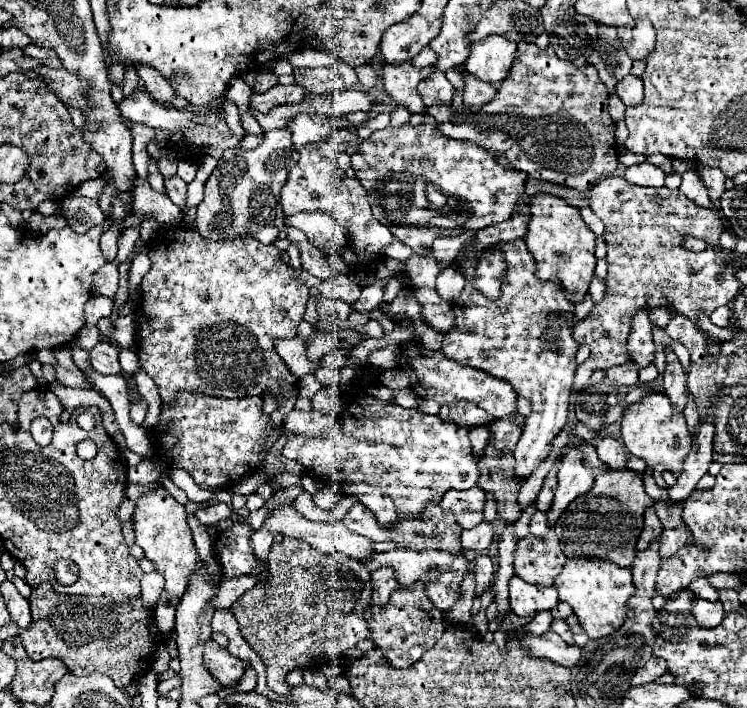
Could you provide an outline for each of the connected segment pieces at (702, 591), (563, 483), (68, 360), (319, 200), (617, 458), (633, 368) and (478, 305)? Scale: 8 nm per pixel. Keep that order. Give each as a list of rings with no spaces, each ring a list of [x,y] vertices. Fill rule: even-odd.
[[[699,577],[699,579],[695,579],[691,585],[687,585],[685,589],[681,589],[681,591],[677,591],[677,593],[671,593],[671,595],[667,595],[665,599],[667,601],[671,601],[671,599],[675,599],[675,597],[679,597],[679,593],[683,593],[683,591],[693,591],[697,597],[703,597],[703,599],[709,599],[709,601],[717,601],[719,599],[719,591],[715,589],[715,587],[711,587],[703,577]]]
[[[573,447],[563,457],[563,465],[557,473],[559,487],[557,487],[555,497],[553,497],[553,507],[549,511],[549,521],[555,523],[557,517],[565,511],[565,507],[571,501],[575,501],[579,495],[585,495],[593,487],[597,473],[599,473],[597,469],[593,469],[585,463],[583,453]]]
[[[67,345],[63,347],[57,347],[53,351],[57,363],[55,363],[55,381],[59,385],[65,385],[65,387],[87,387],[85,383],[85,377],[81,373],[81,369],[75,365],[73,361],[73,353]]]
[[[333,129],[329,135],[331,137],[327,137],[321,143],[297,147],[299,161],[291,169],[287,183],[281,189],[283,213],[285,215],[295,215],[303,211],[329,213],[345,229],[345,247],[357,255],[359,265],[373,269],[385,257],[385,249],[393,243],[395,237],[385,225],[381,225],[373,217],[363,185],[355,177],[347,177],[345,171],[337,167],[337,157],[345,153],[349,147],[357,147],[359,137],[349,129]]]
[[[605,437],[603,441],[599,441],[597,445],[597,455],[601,459],[601,463],[609,469],[609,471],[621,471],[621,469],[627,469],[627,451],[625,447],[611,439],[611,437]]]
[[[627,361],[623,365],[615,365],[615,367],[607,369],[605,373],[607,373],[609,381],[613,381],[613,383],[619,383],[619,385],[637,385],[637,371],[639,371],[637,363]]]
[[[523,237],[505,243],[501,241],[479,253],[463,247],[453,263],[465,277],[465,289],[455,301],[455,329],[443,339],[441,351],[461,365],[469,365],[509,381],[517,395],[531,401],[531,413],[525,419],[525,429],[517,449],[513,451],[515,477],[527,479],[549,455],[553,437],[567,423],[571,385],[577,369],[575,353],[579,349],[573,339],[573,327],[577,323],[573,303],[565,299],[559,285],[553,281],[539,281],[535,277],[535,261],[527,251]],[[489,251],[501,253],[507,263],[499,299],[489,299],[473,287],[477,263],[481,255]]]

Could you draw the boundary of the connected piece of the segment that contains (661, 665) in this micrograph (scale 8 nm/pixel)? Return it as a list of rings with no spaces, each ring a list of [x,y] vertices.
[[[651,657],[645,667],[637,669],[633,679],[631,679],[631,685],[643,685],[643,683],[651,683],[651,681],[657,681],[661,675],[667,673],[667,663],[659,657]]]

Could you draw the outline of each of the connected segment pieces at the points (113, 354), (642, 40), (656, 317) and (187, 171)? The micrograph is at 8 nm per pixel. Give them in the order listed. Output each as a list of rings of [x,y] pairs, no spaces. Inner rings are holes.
[[[97,343],[89,351],[89,361],[91,361],[91,367],[101,375],[111,375],[111,373],[119,373],[121,371],[119,353],[109,343]]]
[[[635,21],[635,27],[631,29],[631,41],[625,51],[633,61],[645,61],[655,51],[655,29],[649,21]]]
[[[655,307],[655,309],[649,311],[649,319],[651,319],[651,323],[655,323],[655,325],[659,325],[659,327],[665,329],[667,323],[669,323],[669,319],[671,319],[671,315],[669,315],[669,309]]]
[[[179,161],[179,171],[177,175],[185,181],[185,183],[191,183],[195,179],[195,173],[197,173],[197,163],[193,161]]]

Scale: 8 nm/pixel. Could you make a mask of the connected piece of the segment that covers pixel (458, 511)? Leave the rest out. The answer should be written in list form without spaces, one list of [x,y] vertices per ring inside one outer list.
[[[479,487],[467,491],[449,491],[443,495],[439,507],[443,513],[453,515],[455,521],[463,529],[471,529],[483,519],[483,505],[485,505],[485,491]]]

